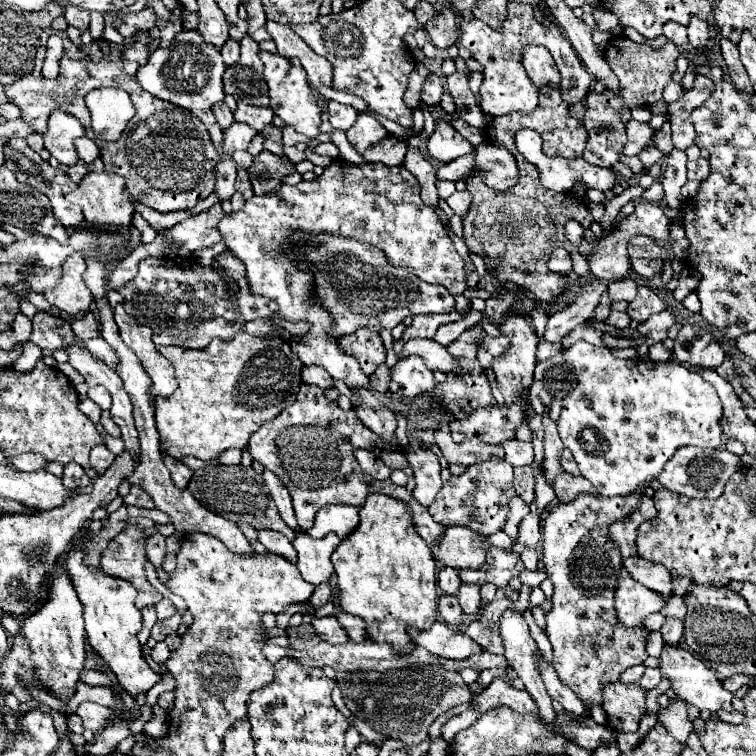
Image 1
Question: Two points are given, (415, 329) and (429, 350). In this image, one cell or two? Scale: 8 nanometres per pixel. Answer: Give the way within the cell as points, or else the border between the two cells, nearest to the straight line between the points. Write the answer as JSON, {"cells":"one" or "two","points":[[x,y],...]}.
{"cells":"two","points":[[400,357],[401,349],[403,349],[405,341],[411,340],[415,337],[425,339],[434,338]]}

